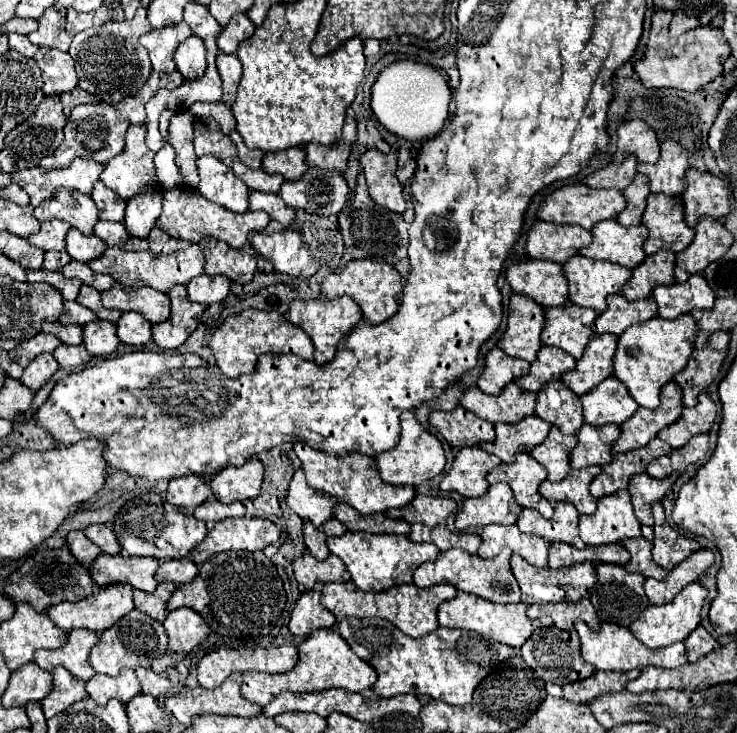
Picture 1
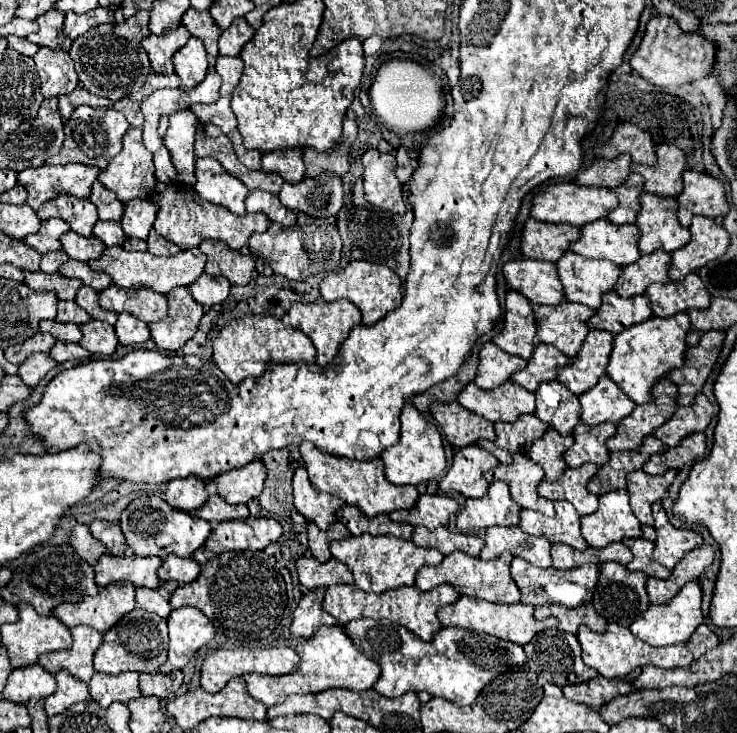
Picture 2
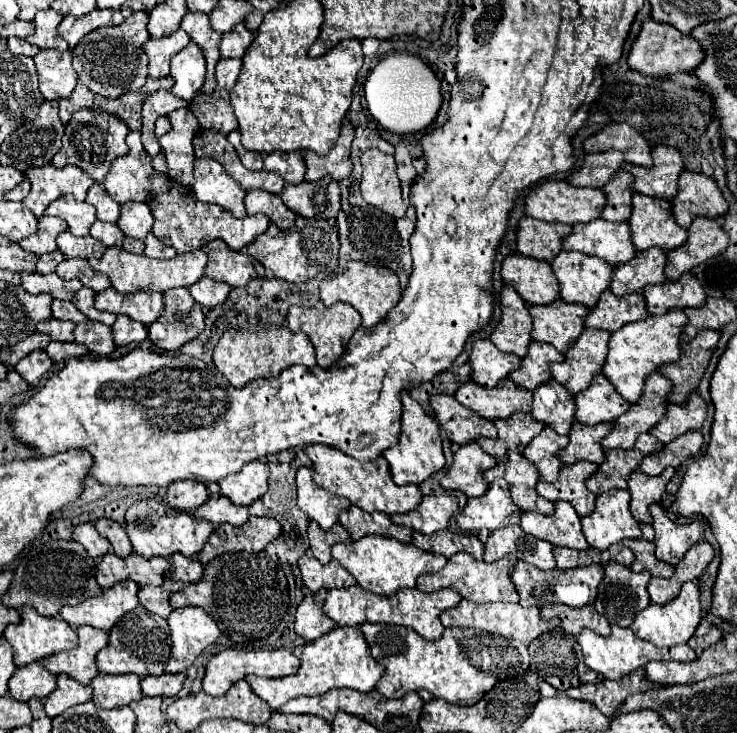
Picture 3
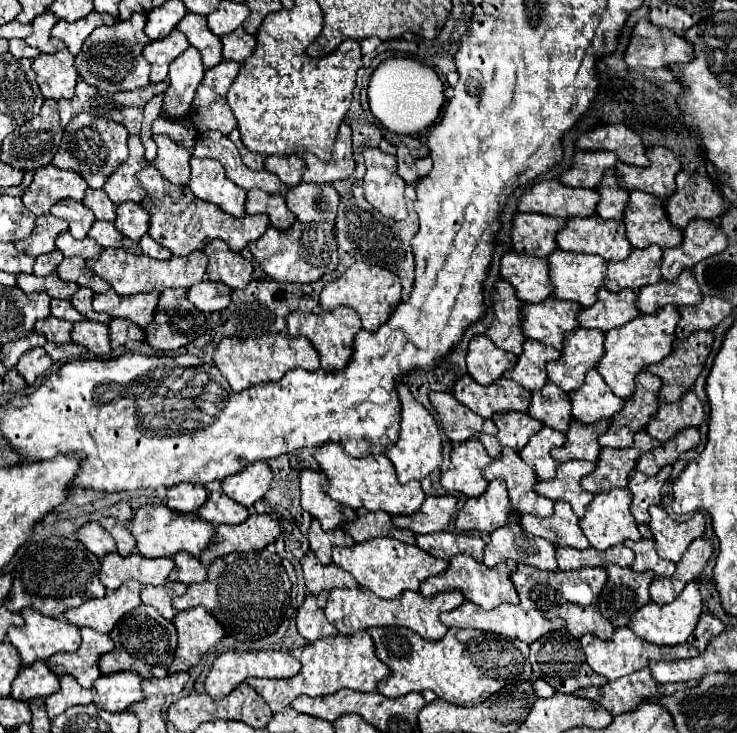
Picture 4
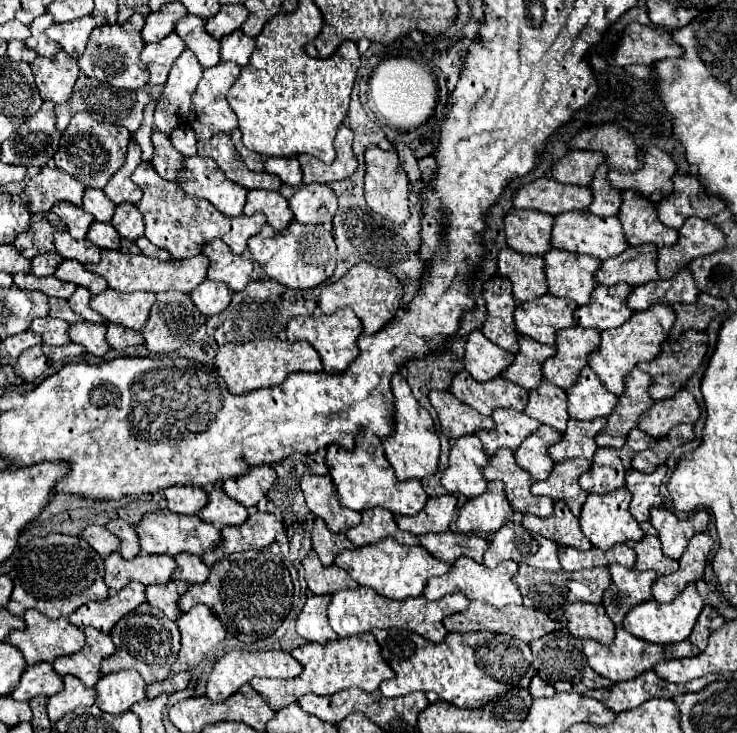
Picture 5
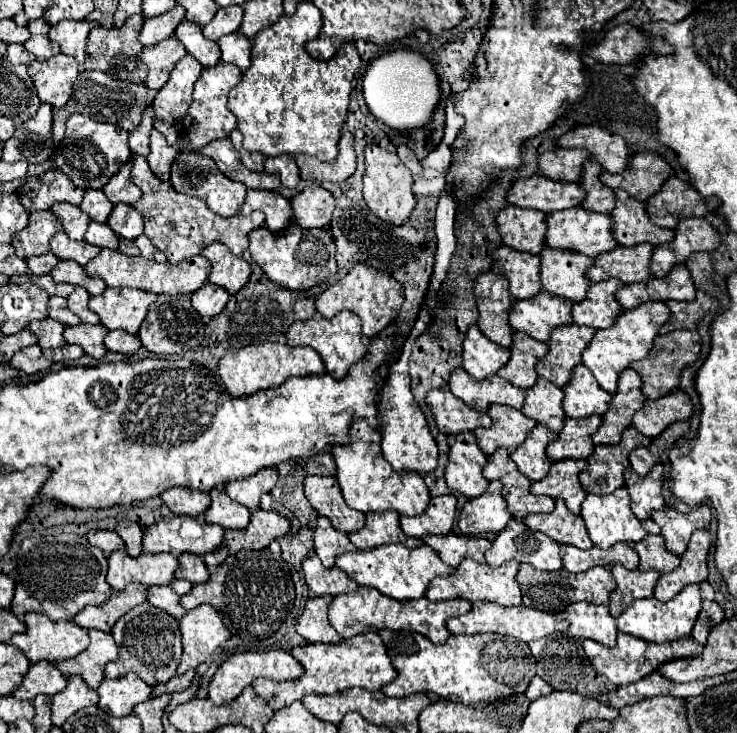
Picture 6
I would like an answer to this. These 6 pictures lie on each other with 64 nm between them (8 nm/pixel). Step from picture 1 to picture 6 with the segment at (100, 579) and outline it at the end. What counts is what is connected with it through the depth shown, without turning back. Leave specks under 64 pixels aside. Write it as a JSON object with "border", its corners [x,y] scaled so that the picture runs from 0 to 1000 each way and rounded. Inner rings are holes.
{"border":[[[168,750],[147,759],[144,794],[155,805],[168,805],[174,794],[190,794],[195,799],[225,799],[236,791],[242,761],[233,756],[201,756],[193,753],[187,761],[176,761]]]}

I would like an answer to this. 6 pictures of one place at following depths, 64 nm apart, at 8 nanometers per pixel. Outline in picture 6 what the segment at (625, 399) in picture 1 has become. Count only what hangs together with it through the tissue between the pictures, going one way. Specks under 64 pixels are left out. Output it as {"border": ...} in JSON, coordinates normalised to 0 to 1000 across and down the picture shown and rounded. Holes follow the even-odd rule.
{"border":[[[787,497],[776,508],[776,518],[765,532],[765,562],[771,570],[787,573],[803,565],[820,568],[825,559],[825,551],[830,546],[830,538],[820,535],[803,508]]]}

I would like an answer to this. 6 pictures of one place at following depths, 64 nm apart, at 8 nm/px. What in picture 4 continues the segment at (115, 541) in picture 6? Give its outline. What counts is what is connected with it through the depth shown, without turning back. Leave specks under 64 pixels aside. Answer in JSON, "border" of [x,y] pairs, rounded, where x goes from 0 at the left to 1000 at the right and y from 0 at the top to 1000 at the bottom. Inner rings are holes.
{"border":[[[119,712],[114,715],[106,726],[103,726],[103,737],[109,737],[130,761],[141,761],[144,756],[157,750],[157,742],[152,737],[152,731],[147,731],[147,726],[141,726],[141,720],[136,720],[133,712]]]}

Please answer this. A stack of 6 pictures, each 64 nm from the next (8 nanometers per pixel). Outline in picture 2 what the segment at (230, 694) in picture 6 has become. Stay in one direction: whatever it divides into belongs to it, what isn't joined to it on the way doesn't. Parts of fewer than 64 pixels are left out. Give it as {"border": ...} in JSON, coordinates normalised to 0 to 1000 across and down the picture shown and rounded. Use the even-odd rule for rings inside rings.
{"border":[[[296,884],[290,887],[277,903],[271,917],[271,933],[280,944],[299,944],[304,933],[320,922],[328,922],[331,917],[350,917],[350,920],[391,920],[402,914],[407,898],[399,884],[328,884],[328,887],[307,887]]]}

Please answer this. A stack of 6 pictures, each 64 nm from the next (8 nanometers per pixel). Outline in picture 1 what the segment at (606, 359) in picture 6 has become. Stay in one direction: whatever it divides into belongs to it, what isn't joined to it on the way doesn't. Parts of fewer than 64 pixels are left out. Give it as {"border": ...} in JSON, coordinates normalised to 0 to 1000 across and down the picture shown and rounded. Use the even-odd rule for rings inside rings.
{"border":[[[925,428],[917,437],[901,437],[896,431],[855,445],[839,461],[839,477],[833,486],[833,513],[852,529],[858,543],[874,557],[893,557],[896,532],[915,516],[931,497],[942,477],[947,445],[939,428]]]}

